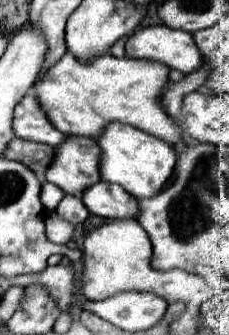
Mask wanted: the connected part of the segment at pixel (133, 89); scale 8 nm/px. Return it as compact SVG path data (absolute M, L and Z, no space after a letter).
M64 53L64 57L46 69L46 73L34 83L34 93L50 123L64 135L98 137L106 123L122 121L176 145L182 141L182 129L170 121L170 117L160 107L160 93L166 83L168 67L158 65L156 61L130 57L118 59L106 53L106 57L90 61L90 65L78 65L70 53Z

